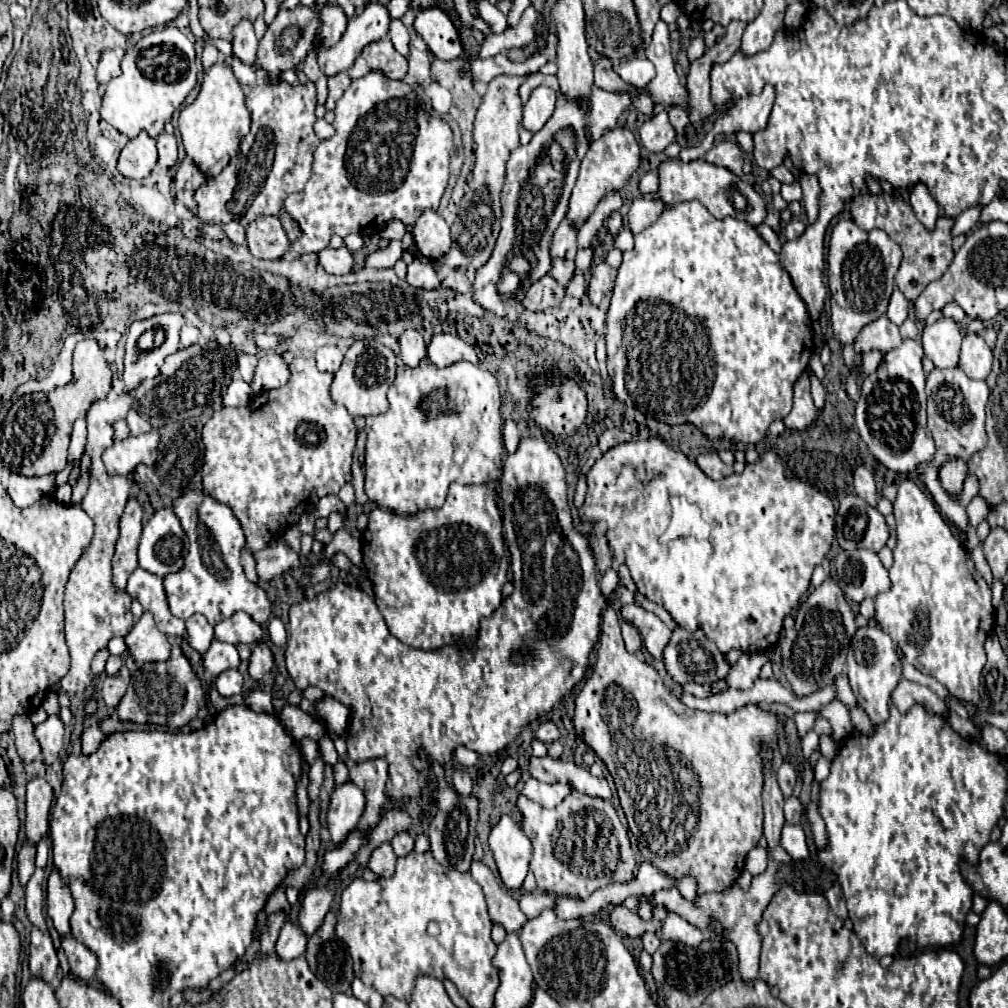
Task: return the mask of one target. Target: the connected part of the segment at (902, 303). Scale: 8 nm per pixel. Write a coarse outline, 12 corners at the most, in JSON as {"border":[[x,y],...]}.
{"border":[[894,289],[888,305],[888,319],[902,325],[908,317],[908,299]]}

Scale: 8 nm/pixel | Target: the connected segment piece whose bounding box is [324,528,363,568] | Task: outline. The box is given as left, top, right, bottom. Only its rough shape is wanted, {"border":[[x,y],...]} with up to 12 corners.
{"border":[[344,528],[324,549],[324,557],[343,552],[363,568],[362,544]]}

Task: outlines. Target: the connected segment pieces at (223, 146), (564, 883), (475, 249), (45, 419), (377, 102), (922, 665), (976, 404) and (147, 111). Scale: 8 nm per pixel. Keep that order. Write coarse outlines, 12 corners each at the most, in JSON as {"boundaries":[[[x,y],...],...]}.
{"boundaries":[[[228,63],[204,73],[180,111],[186,155],[216,177],[250,131]],[[518,799],[538,889],[588,899],[636,859],[610,801]],[[494,77],[476,111],[474,167],[448,267],[484,265],[520,145],[524,77]],[[94,339],[76,345],[74,377],[22,395],[2,421],[4,467],[66,467],[72,423],[108,395]],[[368,73],[284,209],[298,255],[438,209],[452,131]],[[902,477],[876,621],[908,663],[980,701],[992,593]],[[960,367],[926,377],[934,461],[986,445],[986,381]],[[172,25],[126,51],[100,115],[158,137],[196,85],[194,43]]]}

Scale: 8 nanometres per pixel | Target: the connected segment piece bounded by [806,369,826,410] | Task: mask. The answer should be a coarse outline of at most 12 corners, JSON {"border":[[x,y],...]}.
{"border":[[809,369],[811,394],[814,405],[821,410],[826,391],[820,380]]}

